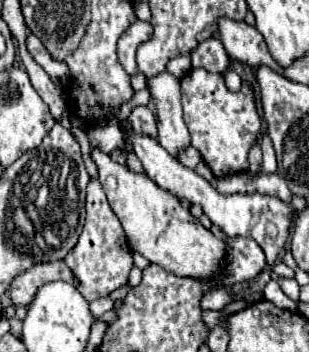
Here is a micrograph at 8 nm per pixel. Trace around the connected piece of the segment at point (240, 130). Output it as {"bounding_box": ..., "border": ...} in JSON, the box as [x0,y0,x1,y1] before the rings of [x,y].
{"bounding_box":[182,69,260,177],"border":[[[192,69],[182,77],[182,105],[184,123],[192,135],[192,147],[202,153],[202,159],[216,177],[242,173],[248,169],[248,151],[256,143],[252,135],[260,135],[260,115],[256,111],[254,91],[242,81],[240,91],[230,91],[224,85],[222,75],[208,73],[206,69]]]}

